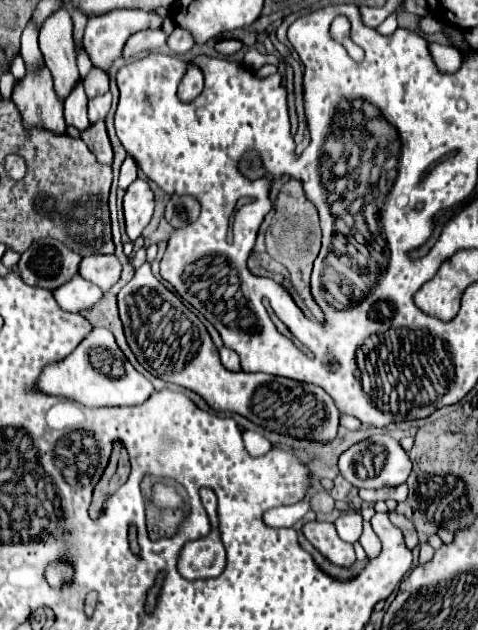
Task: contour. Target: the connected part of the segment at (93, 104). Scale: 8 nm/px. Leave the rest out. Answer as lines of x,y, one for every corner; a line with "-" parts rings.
111,93
91,99
91,101
89,101
89,121
91,121
91,123
103,121
103,119
107,117
109,109
111,109

